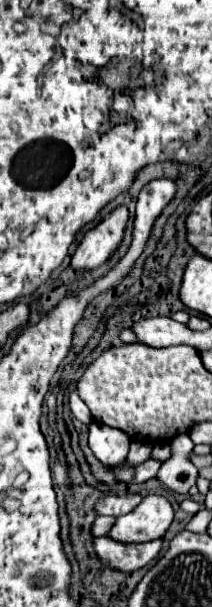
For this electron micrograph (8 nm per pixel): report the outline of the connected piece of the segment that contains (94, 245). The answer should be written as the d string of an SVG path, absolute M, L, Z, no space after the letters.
M126 207L112 211L96 229L84 235L76 253L72 255L70 267L74 271L94 271L108 263L124 239L128 219L130 215Z

